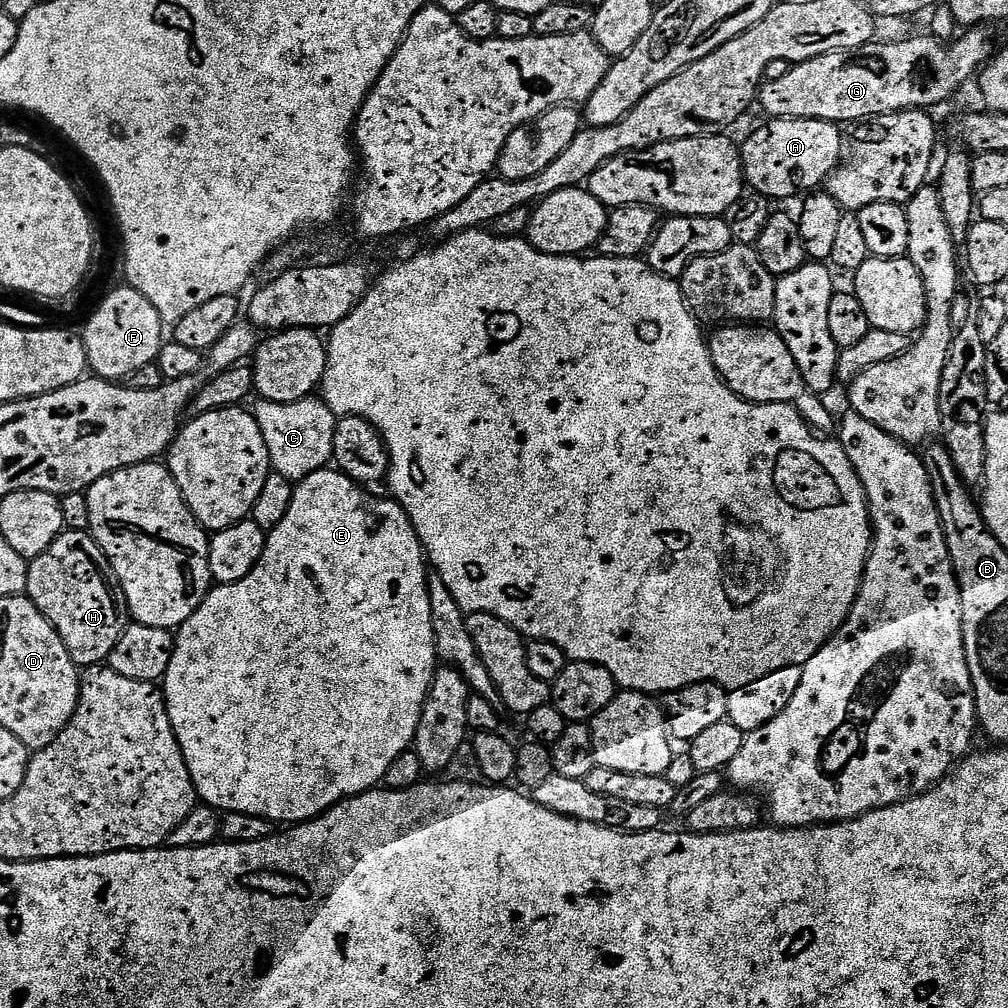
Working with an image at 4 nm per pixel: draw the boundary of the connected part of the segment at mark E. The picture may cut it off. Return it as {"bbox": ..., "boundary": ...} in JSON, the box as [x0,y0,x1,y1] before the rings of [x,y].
{"bbox":[162,466,438,826],"boundary":[[[332,466],[318,470],[314,474],[307,476],[305,480],[299,481],[292,489],[292,501],[290,502],[290,510],[286,510],[286,518],[282,518],[282,522],[278,522],[278,526],[274,526],[267,533],[264,549],[262,550],[262,558],[258,558],[254,570],[250,570],[250,574],[246,574],[246,578],[242,578],[233,584],[216,584],[209,591],[208,597],[198,606],[198,610],[194,610],[194,614],[190,614],[190,618],[184,624],[181,624],[175,633],[176,645],[174,646],[174,654],[170,658],[170,666],[166,670],[162,681],[164,704],[168,708],[170,726],[174,730],[176,741],[182,750],[182,758],[186,762],[186,770],[190,770],[190,778],[192,779],[192,785],[196,787],[197,797],[207,804],[208,807],[215,808],[221,813],[237,812],[247,816],[261,816],[262,819],[273,821],[277,825],[295,826],[302,824],[306,820],[312,820],[316,816],[321,816],[324,811],[328,808],[333,808],[341,800],[346,800],[350,796],[356,796],[360,792],[371,792],[373,788],[383,781],[387,770],[394,765],[394,760],[413,747],[420,715],[432,685],[432,676],[438,667],[436,647],[434,646],[434,626],[430,618],[430,594],[428,593],[430,568],[426,563],[424,548],[420,545],[418,534],[414,530],[414,526],[410,522],[404,507],[391,498],[383,500],[382,497],[371,496],[368,492],[371,491],[365,490],[355,480],[349,478],[345,472],[339,471]]]}

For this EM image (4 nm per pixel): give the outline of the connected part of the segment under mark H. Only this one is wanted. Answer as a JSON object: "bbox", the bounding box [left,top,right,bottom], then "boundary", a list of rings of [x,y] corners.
{"bbox":[26,530,130,666],"boundary":[[[67,530],[61,532],[58,539],[49,546],[41,556],[35,557],[28,565],[28,591],[26,593],[28,599],[34,602],[34,606],[38,606],[38,610],[46,617],[54,626],[54,630],[62,638],[62,642],[66,646],[66,650],[72,655],[72,661],[77,666],[100,666],[105,663],[110,654],[110,650],[114,650],[114,646],[118,642],[118,638],[124,632],[130,623],[130,613],[124,602],[124,593],[120,591],[120,584],[116,581],[114,570],[110,566],[110,562],[106,558],[106,554],[98,546],[98,542],[88,532],[69,532]]]}

